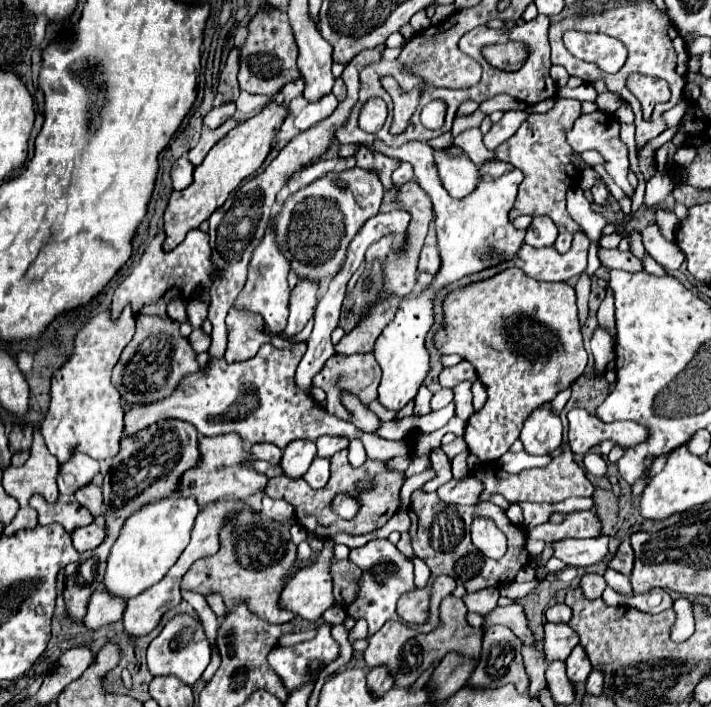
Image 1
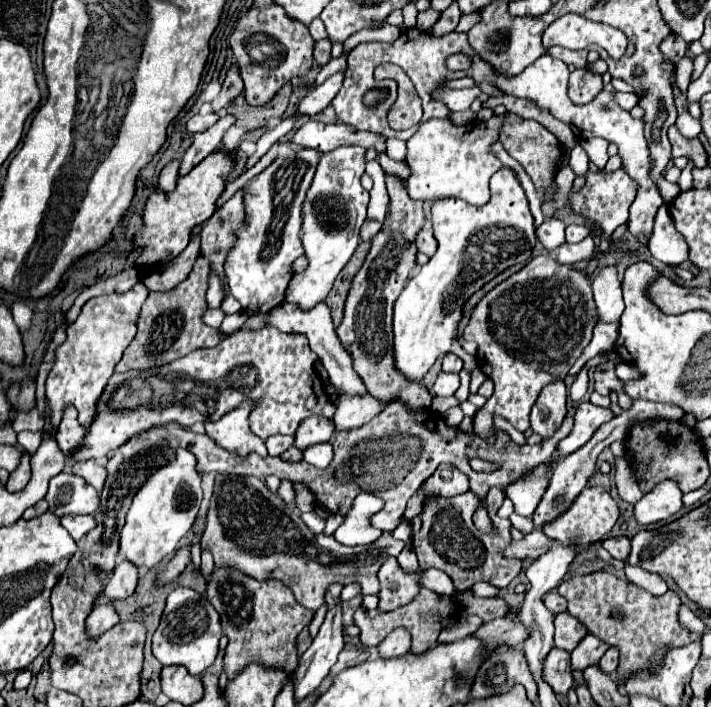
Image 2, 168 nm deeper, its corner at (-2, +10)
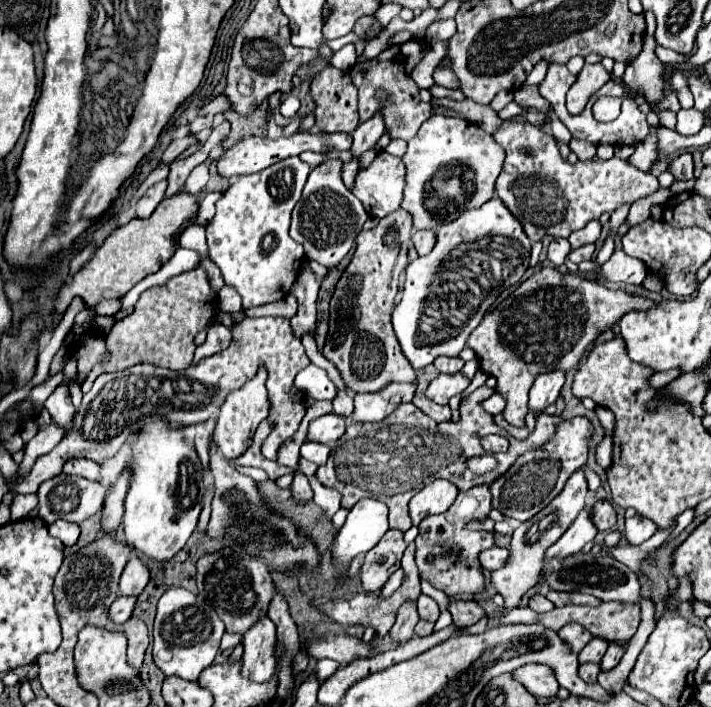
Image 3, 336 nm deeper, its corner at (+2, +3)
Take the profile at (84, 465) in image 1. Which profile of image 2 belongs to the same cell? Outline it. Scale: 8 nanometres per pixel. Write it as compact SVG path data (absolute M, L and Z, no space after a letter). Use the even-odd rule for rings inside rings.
M73 407L65 409L65 415L63 415L59 431L57 431L57 443L59 443L59 449L63 451L65 457L69 457L69 453L75 453L81 447L85 433L87 431L77 421L77 411Z

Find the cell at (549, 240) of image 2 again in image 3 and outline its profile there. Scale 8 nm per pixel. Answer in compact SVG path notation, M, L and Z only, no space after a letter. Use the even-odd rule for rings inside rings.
M555 238L555 240L549 244L547 256L549 256L549 260L551 260L555 266L563 266L571 250L573 250L573 248L571 248L569 240L565 240L565 238Z

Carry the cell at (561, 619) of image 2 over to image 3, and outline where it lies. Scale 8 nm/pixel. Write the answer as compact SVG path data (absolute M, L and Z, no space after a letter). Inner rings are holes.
M567 624L567 626L563 626L563 628L559 630L559 636L561 636L567 644L571 644L571 648L573 648L575 654L579 654L579 652L585 648L585 644L593 638L591 632L589 632L587 628L583 628L581 624Z

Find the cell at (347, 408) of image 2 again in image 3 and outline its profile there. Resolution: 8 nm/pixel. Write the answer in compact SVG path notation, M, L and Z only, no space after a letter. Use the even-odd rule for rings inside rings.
M417 380L415 384L401 384L401 382L393 382L393 384L387 384L381 392L369 392L369 394L357 394L355 396L355 412L351 416L353 422L379 422L383 420L385 416L389 416L399 404L403 402L411 402L413 400L413 394L415 394L415 386L417 386Z

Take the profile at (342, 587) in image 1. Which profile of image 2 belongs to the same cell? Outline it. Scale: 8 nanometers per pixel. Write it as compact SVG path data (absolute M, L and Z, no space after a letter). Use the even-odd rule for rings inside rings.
M237 475L215 477L215 491L207 513L207 527L201 535L201 549L213 553L215 567L235 569L257 581L279 579L293 591L295 601L311 611L315 611L325 601L325 593L329 585L333 585L333 581L341 585L359 583L361 595L377 595L377 571L381 563L389 555L397 557L403 547L405 543L395 539L391 533L383 533L377 541L357 547L341 545L339 541L335 541L335 537L327 537L323 533L311 535L311 531L303 525L297 507L285 505L265 487L263 481Z

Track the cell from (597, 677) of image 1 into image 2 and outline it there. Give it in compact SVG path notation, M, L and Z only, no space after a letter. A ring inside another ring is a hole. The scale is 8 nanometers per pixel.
M609 649L599 661L599 669L603 669L603 673L613 673L617 669L617 663L619 663L619 651Z

